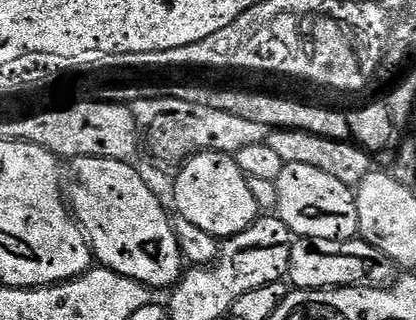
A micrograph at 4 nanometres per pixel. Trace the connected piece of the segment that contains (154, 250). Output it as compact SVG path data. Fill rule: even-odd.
M78 155L72 160L71 167L77 174L77 184L70 191L68 188L67 203L74 220L85 232L85 238L89 240L89 249L99 260L100 266L123 277L131 277L150 289L172 288L183 274L179 241L173 231L170 212L165 212L166 204L144 184L138 168L132 162L98 159L96 155Z

